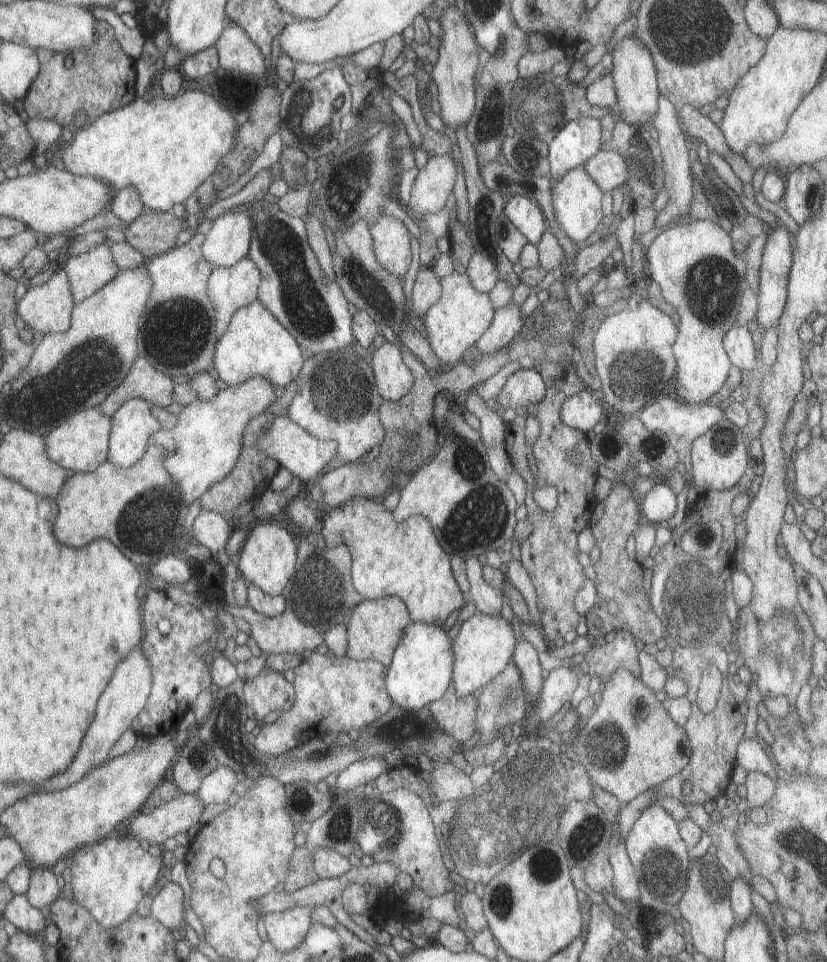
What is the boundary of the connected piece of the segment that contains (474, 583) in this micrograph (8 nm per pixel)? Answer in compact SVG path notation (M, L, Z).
M469 558L465 560L465 570L467 570L467 578L469 578L469 600L477 606L477 612L485 612L485 614L499 614L501 612L501 596L503 590L501 588L493 588L485 582L483 578L483 566L479 564L477 558Z

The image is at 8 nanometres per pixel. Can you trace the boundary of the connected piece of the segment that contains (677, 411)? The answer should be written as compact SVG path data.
M661 396L657 398L651 406L645 406L637 418L645 424L645 428L653 430L653 432L665 432L669 436L669 442L673 444L675 452L679 454L679 460L685 464L685 468L689 470L689 464L693 462L691 458L691 444L695 442L695 438L703 436L707 430L711 430L711 426L719 424L725 414L723 408L717 406L707 406L707 404L691 404L685 400L679 400L675 396Z

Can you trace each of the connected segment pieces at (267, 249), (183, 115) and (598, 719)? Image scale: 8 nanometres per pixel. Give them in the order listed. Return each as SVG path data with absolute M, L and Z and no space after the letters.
M257 208L253 250L249 258L253 258L263 270L259 300L265 302L269 312L277 314L307 352L339 352L351 348L351 342L357 340L357 316L351 314L351 300L343 286L337 280L325 280L319 260L309 244L305 218L295 218L283 210L271 216Z
M189 90L179 96L161 94L155 100L147 102L137 98L131 106L105 114L95 124L77 130L73 144L63 154L63 166L73 170L73 174L87 178L101 178L107 184L113 184L115 192L135 186L141 190L147 210L153 212L171 212L177 204L187 204L191 196L209 180L217 176L221 162L237 148L241 124L235 118L235 112L215 96L203 90Z
M619 668L613 672L613 676L603 682L599 696L595 698L597 704L591 712L591 718L585 720L581 732L573 736L573 746L571 746L571 756L575 762L583 764L585 770L589 772L589 778L597 782L601 788L609 790L621 804L627 804L635 800L639 794L659 788L665 780L671 776L679 774L691 760L693 748L687 736L687 730L681 728L671 714L665 710L663 702L657 700L655 690L645 686L645 682L637 676L633 676L629 670Z

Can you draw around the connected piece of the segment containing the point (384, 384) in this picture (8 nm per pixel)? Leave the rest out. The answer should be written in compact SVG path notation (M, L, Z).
M383 342L383 346L373 352L371 366L375 368L375 386L385 400L397 402L413 388L413 376L403 364L397 346Z

